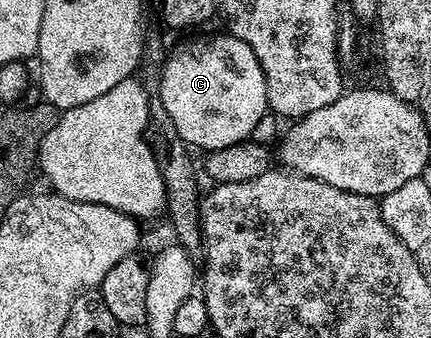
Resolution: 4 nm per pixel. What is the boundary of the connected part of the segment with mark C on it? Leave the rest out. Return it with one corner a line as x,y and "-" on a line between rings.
221,31
218,37
197,37
194,41
185,41
170,57
168,54
161,69
159,96
170,122
175,123
175,131
179,131
186,145
200,151
225,149
228,145
250,140
269,109
265,73
259,59
255,59
255,51
225,31

